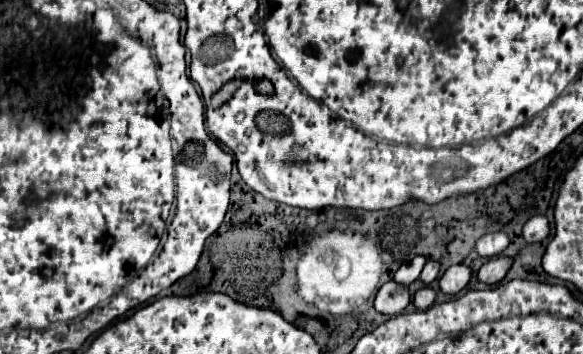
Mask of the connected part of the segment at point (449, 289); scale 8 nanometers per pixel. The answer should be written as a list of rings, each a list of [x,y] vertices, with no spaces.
[[[464,264],[450,266],[450,268],[442,274],[442,278],[440,278],[440,290],[442,290],[444,294],[448,294],[448,296],[458,294],[458,292],[468,284],[470,276],[472,276],[472,272],[470,272],[468,266],[464,266]]]

